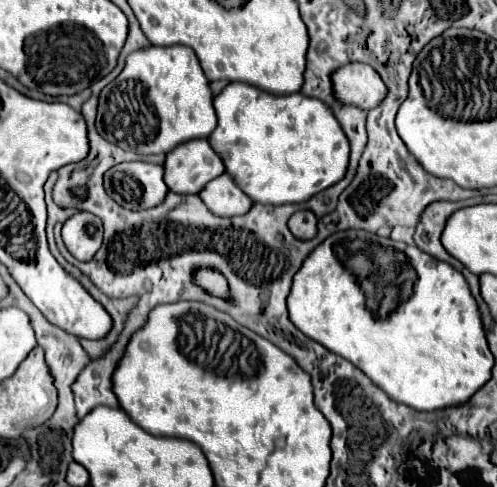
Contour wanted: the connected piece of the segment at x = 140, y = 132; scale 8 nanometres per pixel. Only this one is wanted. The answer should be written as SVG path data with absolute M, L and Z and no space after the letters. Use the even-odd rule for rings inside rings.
M147 46L127 56L121 74L99 94L97 132L111 144L137 154L171 152L177 144L207 138L217 118L209 80L187 46Z

